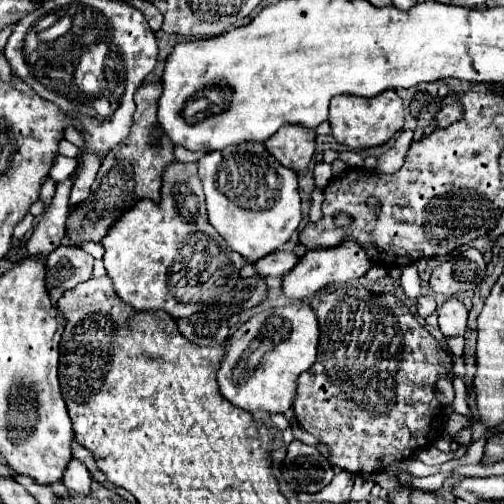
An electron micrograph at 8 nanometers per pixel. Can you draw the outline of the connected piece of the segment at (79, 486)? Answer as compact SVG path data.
M72 458L70 464L66 466L62 482L64 482L66 488L70 488L74 492L80 492L80 494L88 494L90 492L90 484L92 484L88 468L76 458Z

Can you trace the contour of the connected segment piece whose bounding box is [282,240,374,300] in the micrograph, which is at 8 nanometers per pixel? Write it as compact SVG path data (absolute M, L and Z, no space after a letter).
M344 240L338 248L318 248L318 250L308 250L302 260L292 268L290 274L284 276L284 294L292 300L302 300L308 294L318 292L320 288L328 284L344 284L354 278L364 276L374 264L370 264L370 258L366 256L366 250L356 242L356 240Z

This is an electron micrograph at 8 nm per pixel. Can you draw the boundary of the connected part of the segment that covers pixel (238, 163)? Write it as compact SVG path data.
M236 144L208 152L198 160L198 168L210 224L232 250L256 262L290 240L302 220L298 174L284 168L264 144Z

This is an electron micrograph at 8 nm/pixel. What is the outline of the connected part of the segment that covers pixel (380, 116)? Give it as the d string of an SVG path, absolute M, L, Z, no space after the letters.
M386 90L374 98L360 98L360 96L342 94L342 96L332 98L328 122L330 122L332 136L336 138L336 142L346 144L354 150L364 150L364 148L386 144L402 128L404 106L402 106L400 96L394 90Z

